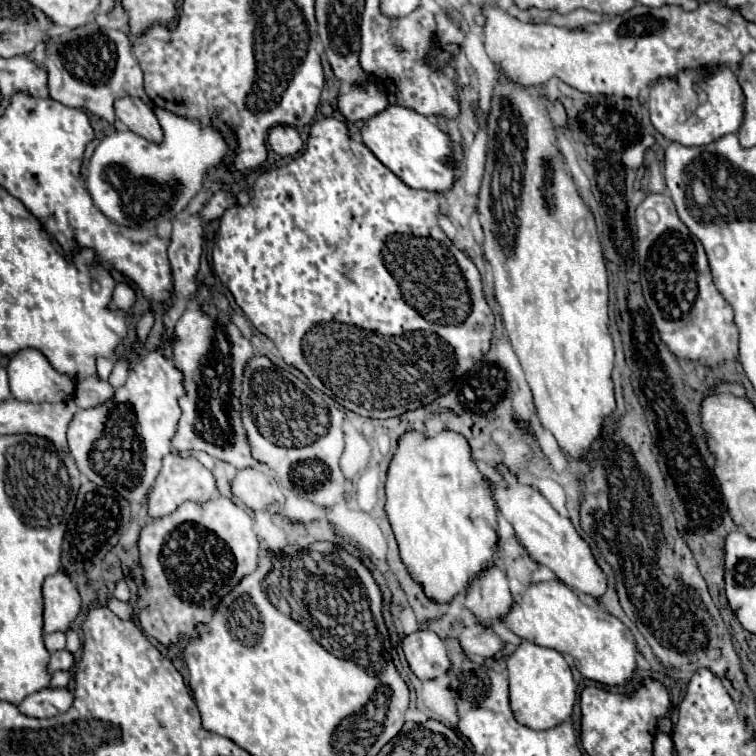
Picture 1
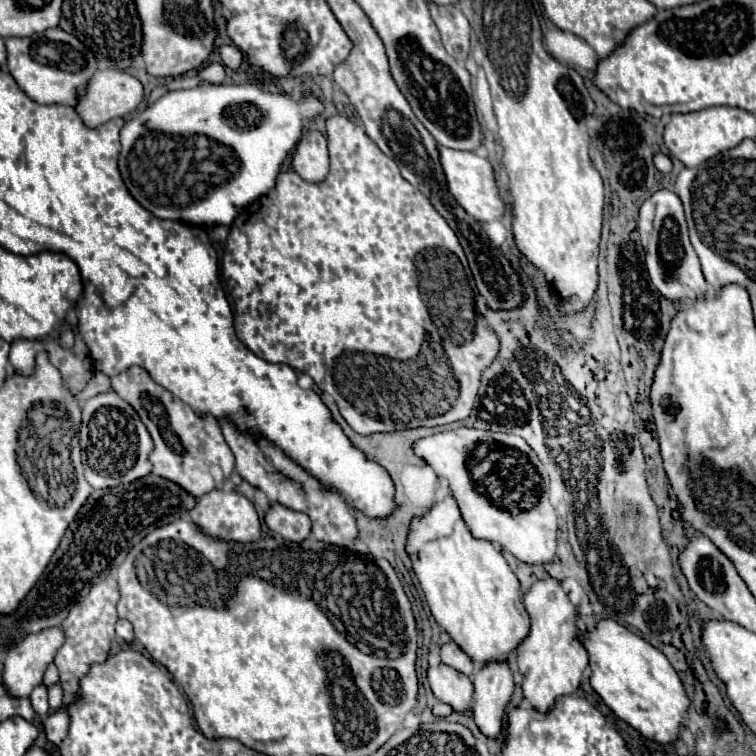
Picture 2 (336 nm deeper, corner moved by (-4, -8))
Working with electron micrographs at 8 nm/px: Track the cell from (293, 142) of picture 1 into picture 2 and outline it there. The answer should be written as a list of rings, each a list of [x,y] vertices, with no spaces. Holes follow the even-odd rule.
[[[307,132],[295,152],[293,152],[293,168],[307,182],[323,182],[329,172],[329,154],[327,140],[321,132]]]

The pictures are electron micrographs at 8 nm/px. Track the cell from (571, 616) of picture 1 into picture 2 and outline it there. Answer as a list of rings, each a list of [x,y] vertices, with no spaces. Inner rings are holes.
[[[601,620],[593,632],[581,634],[593,668],[591,686],[613,710],[643,738],[657,744],[675,742],[681,736],[683,716],[689,710],[689,696],[669,660],[643,638],[613,620]]]

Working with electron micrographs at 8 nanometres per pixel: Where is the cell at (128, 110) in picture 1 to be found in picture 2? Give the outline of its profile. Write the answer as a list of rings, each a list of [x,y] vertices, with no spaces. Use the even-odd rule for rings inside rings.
[[[97,70],[97,74],[93,74],[93,78],[89,78],[85,94],[77,98],[75,110],[77,110],[79,118],[85,122],[85,126],[97,128],[113,118],[129,116],[131,112],[135,112],[139,108],[141,100],[143,100],[143,86],[137,78],[133,78],[131,74],[125,74],[121,70]]]

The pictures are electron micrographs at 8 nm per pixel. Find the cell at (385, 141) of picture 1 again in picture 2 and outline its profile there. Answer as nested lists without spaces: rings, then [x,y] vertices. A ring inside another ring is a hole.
[[[439,146],[439,154],[441,154],[441,166],[445,170],[449,192],[465,208],[465,212],[471,214],[479,222],[503,220],[505,204],[499,196],[499,188],[495,184],[495,172],[493,172],[491,162],[487,158],[475,154],[475,152],[451,150],[451,148],[445,148],[445,146]]]

